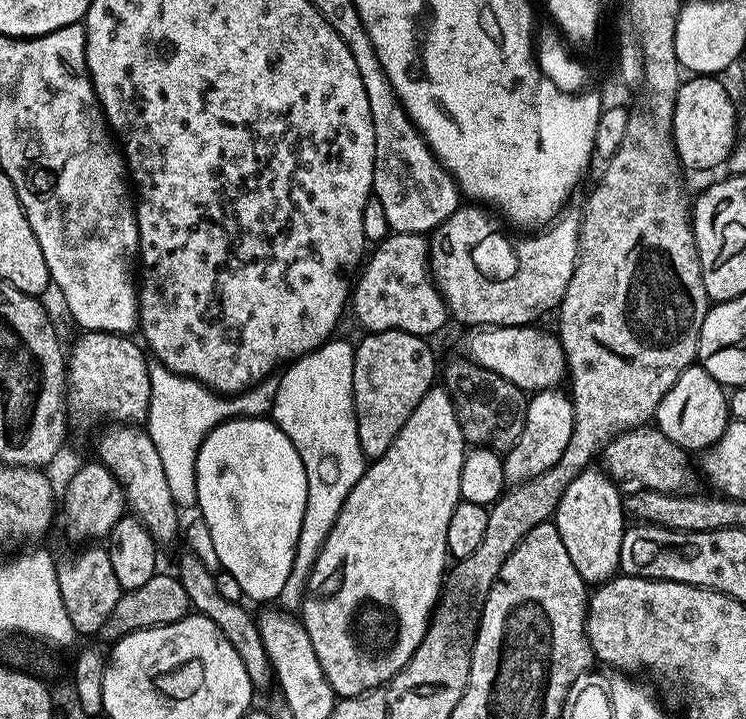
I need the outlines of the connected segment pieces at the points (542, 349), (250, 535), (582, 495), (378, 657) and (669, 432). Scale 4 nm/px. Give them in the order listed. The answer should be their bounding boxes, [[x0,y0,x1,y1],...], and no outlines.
[[463,326,566,393],[195,416,308,601],[554,466,626,586],[298,386,466,697],[654,366,730,453]]

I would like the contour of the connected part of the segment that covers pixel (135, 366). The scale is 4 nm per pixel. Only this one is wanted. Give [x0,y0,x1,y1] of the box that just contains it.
[66,332,150,422]

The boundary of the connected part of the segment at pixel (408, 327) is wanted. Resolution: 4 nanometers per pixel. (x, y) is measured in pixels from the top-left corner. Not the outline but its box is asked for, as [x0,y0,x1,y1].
[350,232,450,338]

